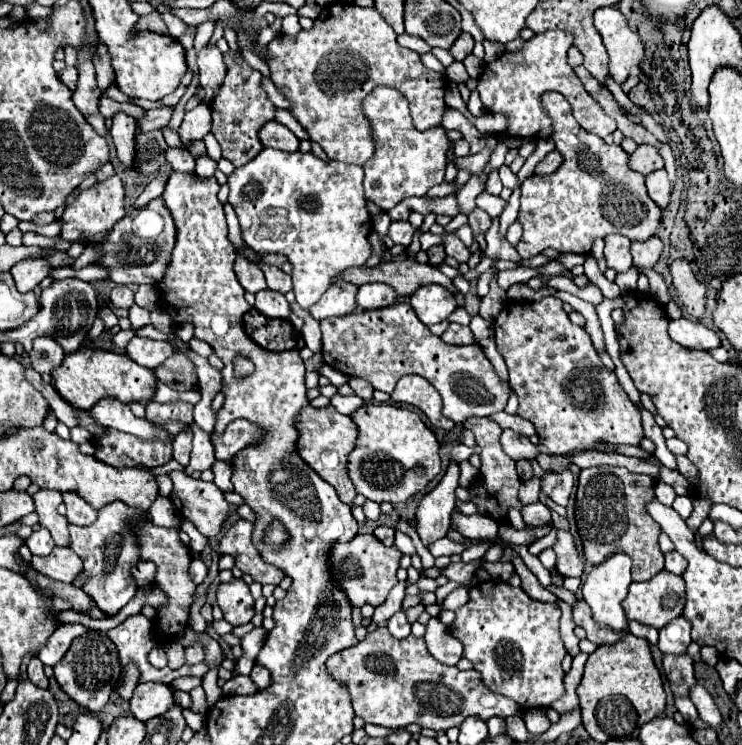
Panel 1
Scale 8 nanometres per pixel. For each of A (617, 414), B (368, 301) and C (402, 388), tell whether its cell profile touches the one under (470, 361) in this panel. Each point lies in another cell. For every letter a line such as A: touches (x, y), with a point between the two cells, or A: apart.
A: touches (510, 385)
B: touches (377, 308)
C: touches (434, 387)

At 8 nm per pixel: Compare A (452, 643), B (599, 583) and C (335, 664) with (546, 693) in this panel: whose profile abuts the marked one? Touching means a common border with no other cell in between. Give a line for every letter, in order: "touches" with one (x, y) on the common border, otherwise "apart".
A: touches (458, 641)
B: apart
C: touches (498, 693)

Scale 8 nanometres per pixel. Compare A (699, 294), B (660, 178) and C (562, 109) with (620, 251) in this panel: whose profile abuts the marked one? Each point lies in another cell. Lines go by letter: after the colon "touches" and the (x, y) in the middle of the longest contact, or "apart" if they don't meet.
A: apart
B: apart
C: touches (619, 234)

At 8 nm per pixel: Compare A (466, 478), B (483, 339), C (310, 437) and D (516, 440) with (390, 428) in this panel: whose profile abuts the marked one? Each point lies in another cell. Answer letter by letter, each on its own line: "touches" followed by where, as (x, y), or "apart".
A: apart
B: apart
C: touches (350, 452)
D: apart

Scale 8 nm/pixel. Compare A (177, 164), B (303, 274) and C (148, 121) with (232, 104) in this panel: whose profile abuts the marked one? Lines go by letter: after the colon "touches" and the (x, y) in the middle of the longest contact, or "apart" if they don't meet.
A: apart
B: touches (251, 159)
C: apart

